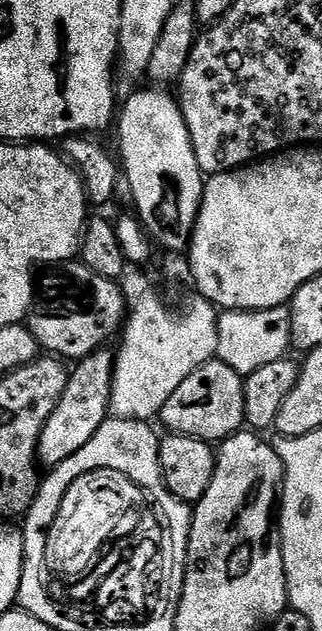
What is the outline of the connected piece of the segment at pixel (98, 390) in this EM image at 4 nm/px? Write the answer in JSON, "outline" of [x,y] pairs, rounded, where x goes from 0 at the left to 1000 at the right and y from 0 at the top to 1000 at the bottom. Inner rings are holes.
{"outline":[[[317,552],[248,569],[230,578],[239,582],[224,582],[208,615],[171,653],[158,653],[158,666],[146,666],[115,705],[115,723],[130,740],[161,742],[208,729],[208,723],[233,723],[233,716],[245,716],[245,710],[258,710],[258,704],[270,704],[270,697],[283,697],[283,691],[295,691],[329,662],[342,661],[354,572],[354,556]]]}

